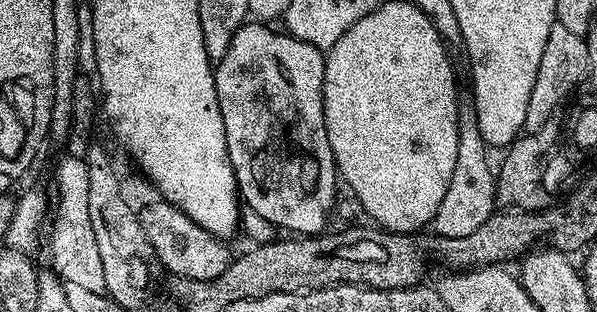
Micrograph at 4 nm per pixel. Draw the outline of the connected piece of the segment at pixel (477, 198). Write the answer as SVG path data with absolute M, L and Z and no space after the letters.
M460 59L455 62L456 80L460 82L456 87L456 110L458 111L458 159L454 163L454 175L450 175L450 187L446 195L442 195L442 203L436 212L434 229L441 237L461 237L474 235L486 219L497 208L496 200L496 173L494 165L488 162L489 146L482 139L482 131L478 131L478 115L472 106L471 84L464 83L469 80L470 70L467 60Z

